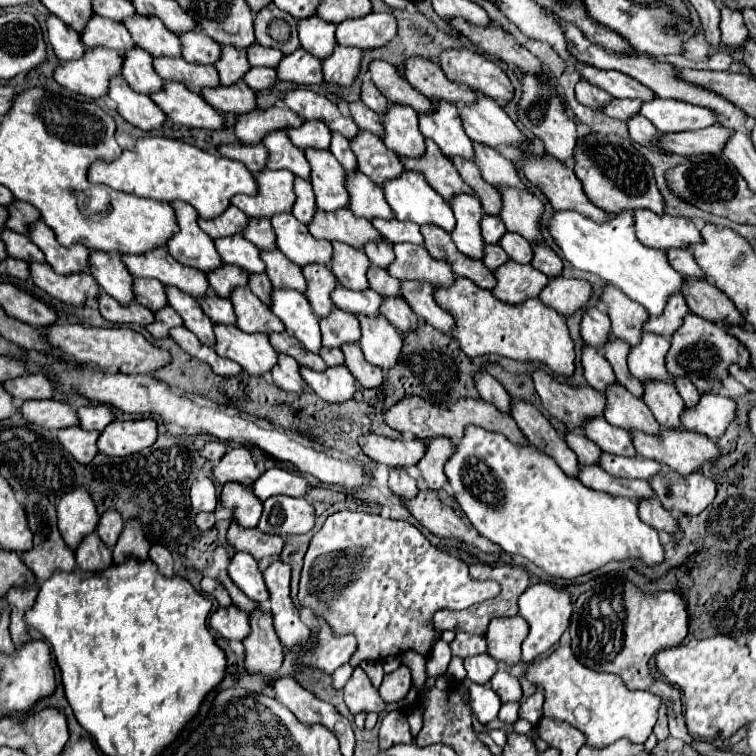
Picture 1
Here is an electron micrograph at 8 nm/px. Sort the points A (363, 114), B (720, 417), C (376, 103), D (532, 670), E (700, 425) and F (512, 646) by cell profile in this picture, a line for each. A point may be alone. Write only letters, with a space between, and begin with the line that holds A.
A
B E
C
D
F

